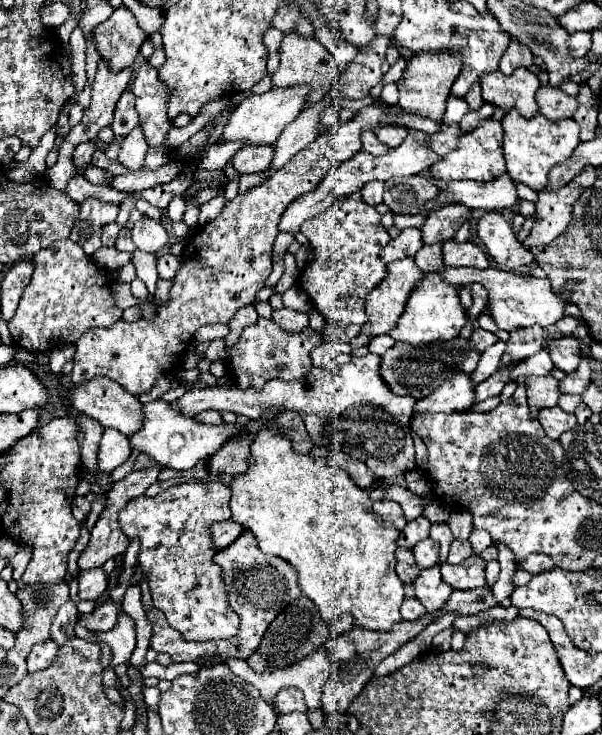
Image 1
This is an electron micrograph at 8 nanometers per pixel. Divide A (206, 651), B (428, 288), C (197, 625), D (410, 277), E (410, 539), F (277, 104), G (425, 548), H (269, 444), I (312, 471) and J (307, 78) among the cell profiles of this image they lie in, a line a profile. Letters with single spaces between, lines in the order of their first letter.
A
B
C
D
E
F
G
H I
J

